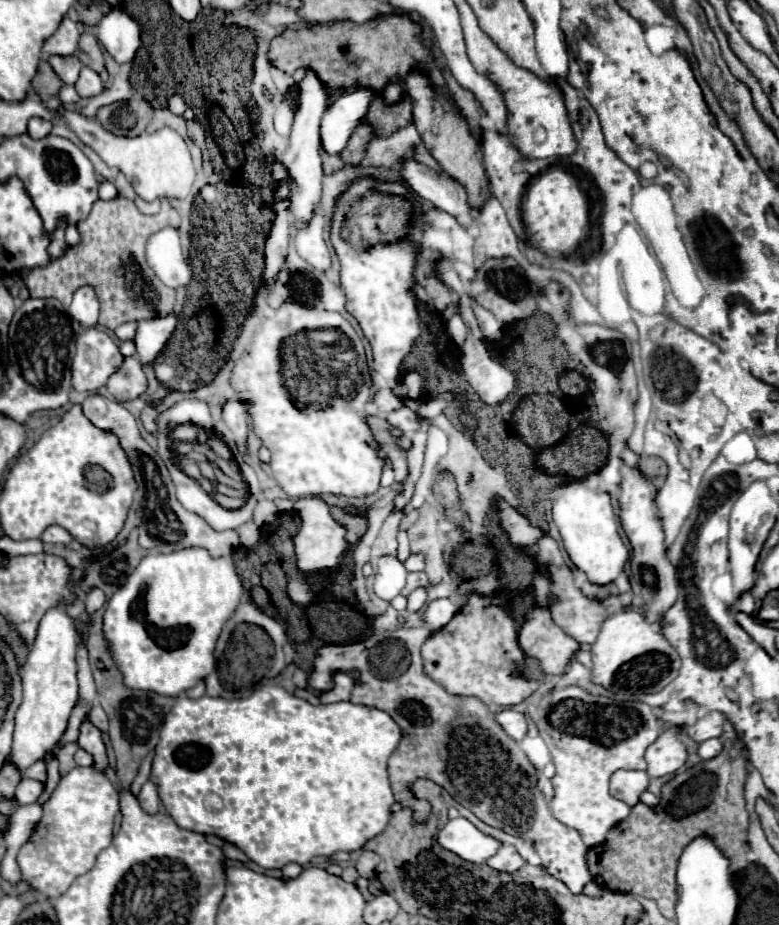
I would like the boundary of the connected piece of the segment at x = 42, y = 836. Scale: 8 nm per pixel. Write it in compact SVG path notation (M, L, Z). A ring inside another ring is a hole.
M75 767L61 777L55 793L43 805L43 819L37 823L31 839L19 849L17 863L23 879L39 893L59 897L83 873L87 873L99 855L111 843L115 815L119 813L117 789L95 767Z

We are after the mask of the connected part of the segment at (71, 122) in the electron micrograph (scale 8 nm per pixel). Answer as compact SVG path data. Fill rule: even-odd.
M59 109L59 113L65 119L65 123L77 133L77 137L85 145L89 145L109 167L117 167L121 173L125 173L135 193L143 197L145 201L163 199L163 197L185 199L189 195L193 187L193 179L195 179L195 167L193 167L189 149L177 131L165 127L155 133L143 133L139 137L119 137L103 129L99 121L87 119L77 111Z

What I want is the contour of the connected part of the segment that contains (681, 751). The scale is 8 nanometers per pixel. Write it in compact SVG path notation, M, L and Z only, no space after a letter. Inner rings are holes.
M667 729L659 735L659 739L647 749L647 775L649 777L665 777L675 775L687 761L687 747L679 739L679 729Z

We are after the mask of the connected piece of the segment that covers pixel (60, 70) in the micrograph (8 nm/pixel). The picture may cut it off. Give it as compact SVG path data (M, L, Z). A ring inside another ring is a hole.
M53 55L53 57L49 57L49 63L51 63L53 71L61 77L61 81L67 85L73 85L79 79L79 71L83 67L83 63L79 63L79 59L75 55L69 55L69 57Z

